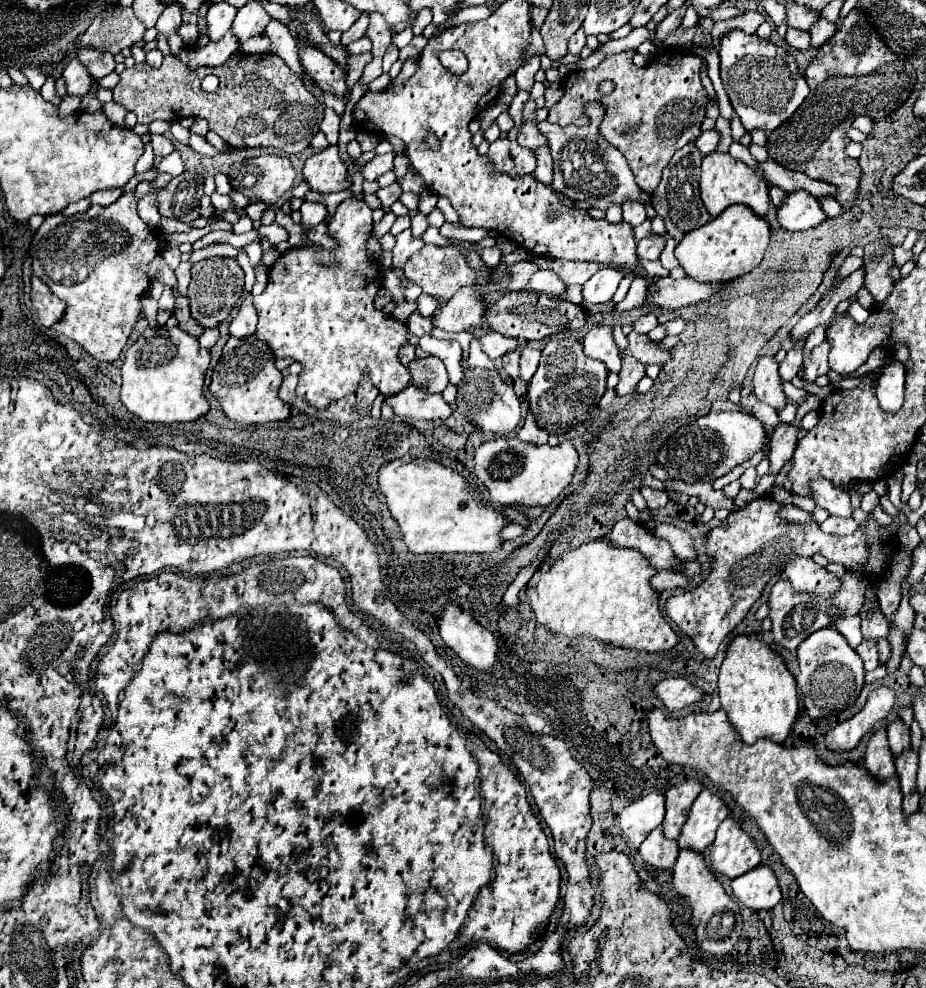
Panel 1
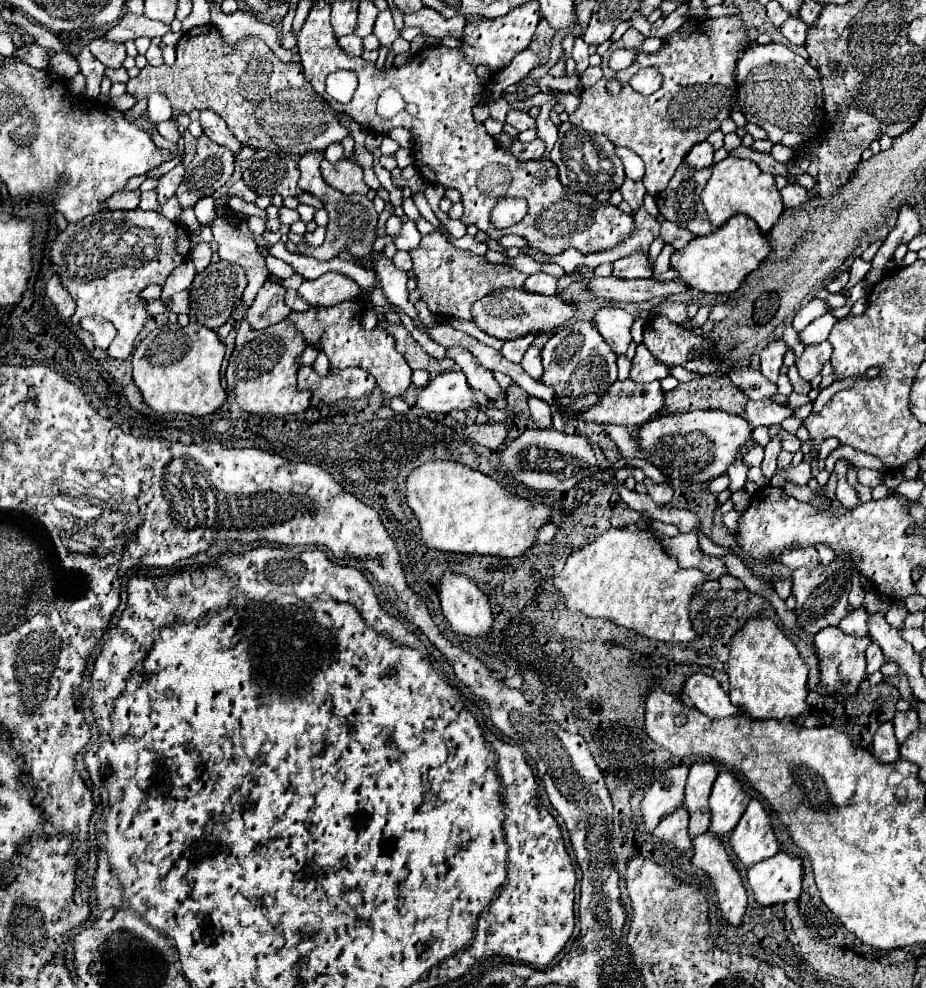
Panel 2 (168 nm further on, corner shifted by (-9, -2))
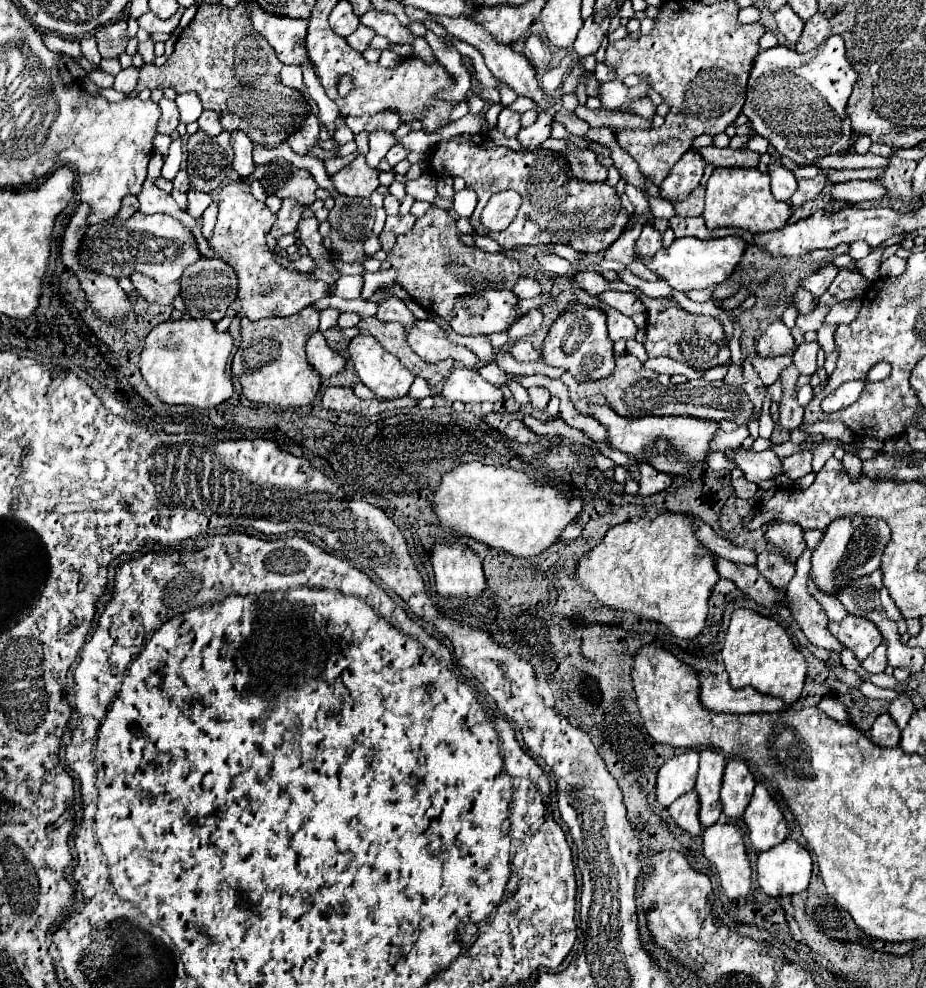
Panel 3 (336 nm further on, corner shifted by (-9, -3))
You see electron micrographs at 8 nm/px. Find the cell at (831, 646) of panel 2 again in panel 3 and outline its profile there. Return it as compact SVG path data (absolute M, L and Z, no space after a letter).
M850 614L842 622L828 622L828 630L848 650L852 650L858 660L864 660L882 642L878 628L874 628L870 620L850 616Z

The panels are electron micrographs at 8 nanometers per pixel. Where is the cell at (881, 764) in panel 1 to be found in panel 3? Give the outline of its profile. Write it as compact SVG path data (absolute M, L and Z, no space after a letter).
M880 714L870 730L870 740L882 748L896 748L900 744L900 730L890 714Z

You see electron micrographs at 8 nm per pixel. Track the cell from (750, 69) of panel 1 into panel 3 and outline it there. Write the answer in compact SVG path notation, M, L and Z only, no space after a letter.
M830 36L830 40L806 54L798 54L796 50L790 50L786 46L774 46L754 58L746 86L746 104L742 112L752 122L754 132L764 136L782 156L788 156L796 164L812 164L820 156L848 152L852 128L844 108L854 82L856 72L846 60L844 40L840 36Z

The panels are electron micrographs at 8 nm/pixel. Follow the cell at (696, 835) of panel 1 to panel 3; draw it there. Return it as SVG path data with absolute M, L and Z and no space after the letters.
M730 758L724 770L722 778L722 790L720 790L720 802L722 802L722 814L728 820L742 818L754 790L756 782L740 758Z

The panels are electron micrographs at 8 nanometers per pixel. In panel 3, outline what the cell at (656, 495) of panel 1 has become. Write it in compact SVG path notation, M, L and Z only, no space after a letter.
M640 464L640 496L652 496L670 488L672 476L650 468L650 464Z

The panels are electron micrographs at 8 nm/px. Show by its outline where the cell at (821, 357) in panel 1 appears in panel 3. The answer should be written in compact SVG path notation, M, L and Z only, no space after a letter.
M804 342L796 348L796 360L792 356L792 362L796 362L796 368L800 370L800 374L812 376L816 372L816 356L818 356L820 344L814 342Z

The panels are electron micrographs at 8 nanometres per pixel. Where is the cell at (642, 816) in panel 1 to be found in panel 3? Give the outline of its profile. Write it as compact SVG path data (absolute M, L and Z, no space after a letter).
M690 750L664 762L656 778L656 802L668 808L678 796L694 790L698 772L698 752Z

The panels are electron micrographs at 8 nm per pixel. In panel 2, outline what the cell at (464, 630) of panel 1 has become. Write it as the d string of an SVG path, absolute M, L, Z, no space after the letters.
M446 571L440 579L440 603L452 631L468 637L486 637L492 629L492 611L486 593L466 575Z

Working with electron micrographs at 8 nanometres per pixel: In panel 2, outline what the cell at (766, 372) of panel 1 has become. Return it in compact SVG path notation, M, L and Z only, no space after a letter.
M776 339L760 351L760 361L762 361L760 371L772 383L776 383L776 379L778 379L778 369L782 367L782 359L784 359L786 351L790 351L790 347L784 343L784 339Z

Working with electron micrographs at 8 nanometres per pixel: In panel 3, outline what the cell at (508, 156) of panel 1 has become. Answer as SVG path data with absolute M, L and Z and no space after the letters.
M540 112L538 120L528 126L522 128L522 132L518 134L518 142L522 144L524 150L538 150L540 144L550 138L550 122L552 122L552 114L548 112Z

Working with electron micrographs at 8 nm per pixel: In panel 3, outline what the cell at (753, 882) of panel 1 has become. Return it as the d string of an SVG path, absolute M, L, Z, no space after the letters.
M794 840L762 852L756 862L758 886L766 896L792 896L808 888L812 874L810 852Z

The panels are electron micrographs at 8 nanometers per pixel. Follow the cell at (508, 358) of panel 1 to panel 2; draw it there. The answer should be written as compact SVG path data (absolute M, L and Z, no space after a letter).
M534 333L530 335L522 335L518 339L512 339L512 341L506 341L504 347L500 349L500 353L508 359L508 361L514 361L514 363L520 363L522 361L522 355L526 353L526 347L534 341Z

